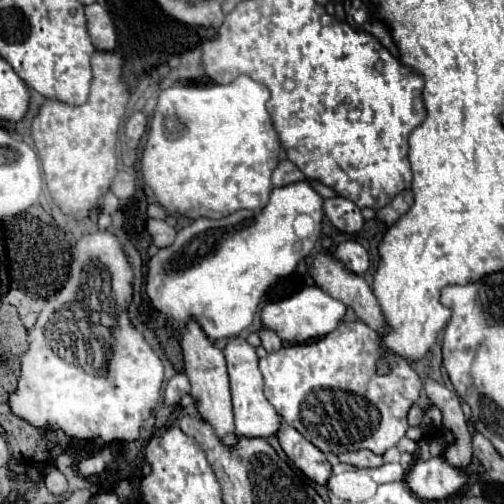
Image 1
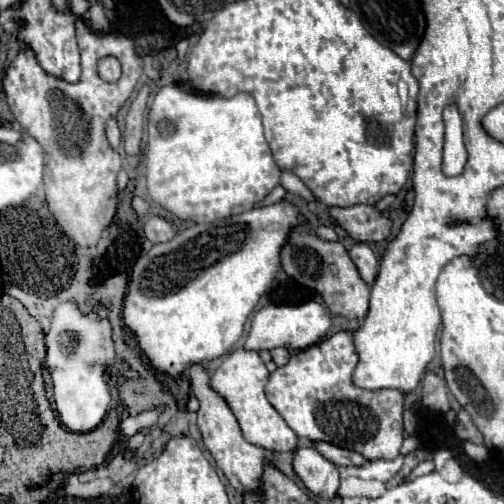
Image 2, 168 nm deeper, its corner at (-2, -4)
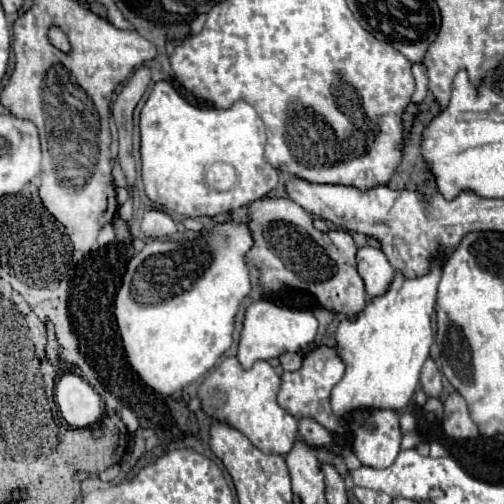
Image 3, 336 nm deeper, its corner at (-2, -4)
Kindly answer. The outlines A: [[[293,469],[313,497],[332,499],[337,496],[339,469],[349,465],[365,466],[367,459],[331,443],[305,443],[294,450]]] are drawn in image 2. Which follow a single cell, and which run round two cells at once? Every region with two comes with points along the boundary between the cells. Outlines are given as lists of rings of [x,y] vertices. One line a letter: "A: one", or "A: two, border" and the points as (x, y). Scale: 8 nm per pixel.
A: two, border (312, 444), (316, 450), (338, 469)

